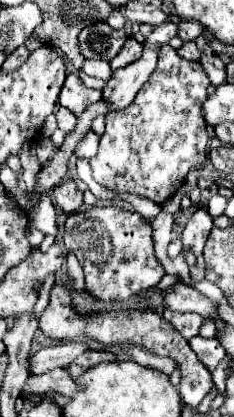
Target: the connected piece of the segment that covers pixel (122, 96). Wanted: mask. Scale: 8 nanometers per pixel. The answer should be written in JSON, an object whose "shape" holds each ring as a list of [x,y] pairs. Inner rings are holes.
{"shape":[[[163,23],[153,29],[153,33],[143,43],[143,55],[135,63],[121,67],[113,73],[111,81],[103,87],[103,101],[109,105],[109,111],[121,111],[129,107],[139,91],[139,87],[147,81],[147,77],[155,71],[159,45],[169,43],[171,37],[177,35],[177,25]]]}

